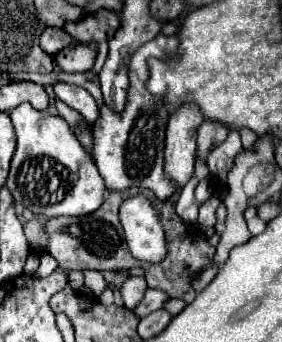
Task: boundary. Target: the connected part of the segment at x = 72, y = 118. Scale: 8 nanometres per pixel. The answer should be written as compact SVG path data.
M54 98L56 100L56 110L58 110L58 114L72 126L72 128L76 128L78 124L84 124L84 120L80 120L82 116L76 112L76 110L72 110L70 106L66 106L62 100L58 100L58 98Z

